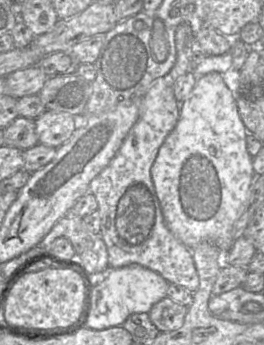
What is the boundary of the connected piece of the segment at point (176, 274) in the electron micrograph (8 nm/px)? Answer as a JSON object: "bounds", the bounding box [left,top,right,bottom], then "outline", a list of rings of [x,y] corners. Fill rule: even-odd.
{"bounds":[89,23,200,293],"outline":[[[182,23],[177,27],[175,44],[177,56],[174,66],[139,99],[136,123],[110,163],[91,181],[89,192],[98,203],[100,236],[107,248],[109,269],[139,264],[157,272],[168,283],[195,293],[200,281],[191,249],[176,239],[166,227],[151,177],[158,151],[179,118],[180,102],[175,98],[174,84],[189,71],[194,51],[194,35],[189,24]]]}

